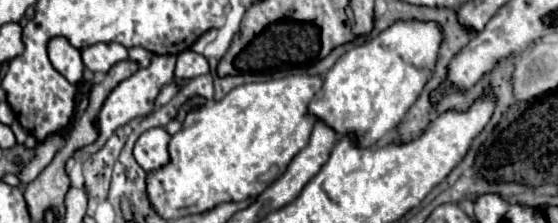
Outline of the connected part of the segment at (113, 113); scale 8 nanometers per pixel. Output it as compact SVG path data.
M165 54L165 56L153 56L149 68L139 68L133 76L129 76L129 78L123 80L123 82L119 82L119 86L109 94L109 98L105 100L105 104L103 104L103 108L101 108L101 112L99 112L99 130L101 130L101 136L99 136L99 140L97 140L93 146L89 146L89 148L85 148L85 150L87 150L87 152L99 150L99 148L103 146L103 142L105 142L119 126L125 126L127 122L131 122L131 120L137 118L137 116L147 116L147 114L151 114L153 108L155 108L155 98L157 98L161 86L173 82L173 70L175 70L175 56L169 56L169 54Z

